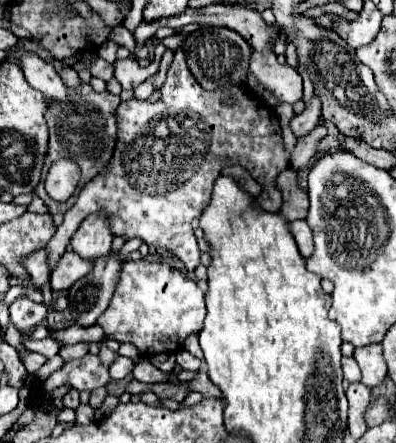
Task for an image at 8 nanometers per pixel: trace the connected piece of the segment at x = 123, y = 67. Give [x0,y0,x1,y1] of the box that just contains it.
[114,43,165,89]

